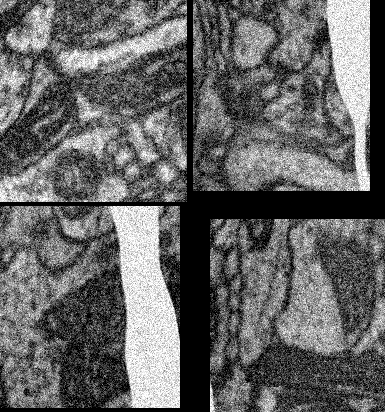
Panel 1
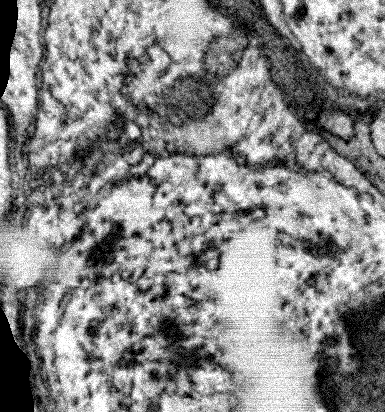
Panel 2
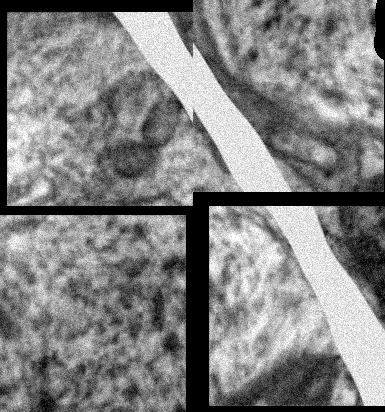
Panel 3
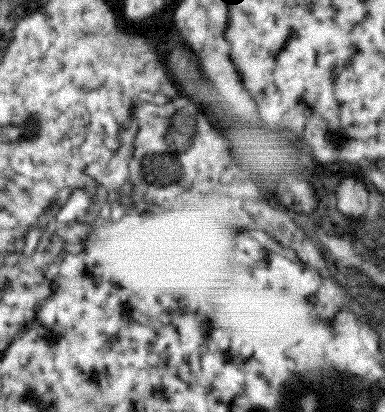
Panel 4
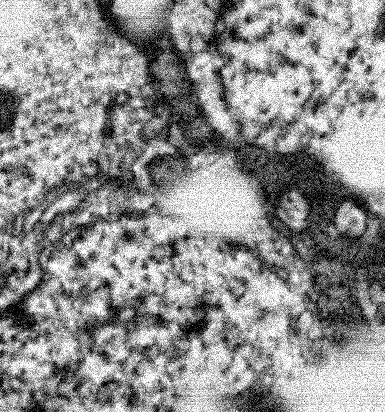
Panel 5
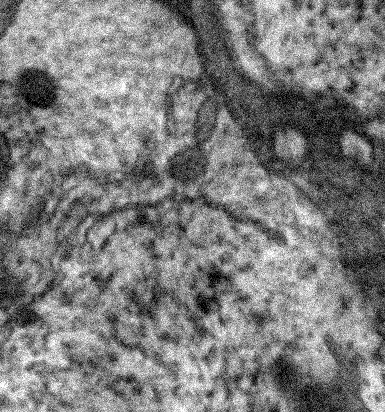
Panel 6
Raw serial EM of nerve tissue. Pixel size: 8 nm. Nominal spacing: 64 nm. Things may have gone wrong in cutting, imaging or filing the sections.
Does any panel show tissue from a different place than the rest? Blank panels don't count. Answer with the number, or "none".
1

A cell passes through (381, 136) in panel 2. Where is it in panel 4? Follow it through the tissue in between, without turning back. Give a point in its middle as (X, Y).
(353, 196)

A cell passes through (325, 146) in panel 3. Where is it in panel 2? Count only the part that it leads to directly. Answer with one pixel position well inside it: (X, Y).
(342, 126)

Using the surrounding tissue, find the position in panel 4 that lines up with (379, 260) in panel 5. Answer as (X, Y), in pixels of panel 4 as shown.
(384, 228)

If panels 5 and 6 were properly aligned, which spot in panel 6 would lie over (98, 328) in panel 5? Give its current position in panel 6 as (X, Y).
(122, 319)

